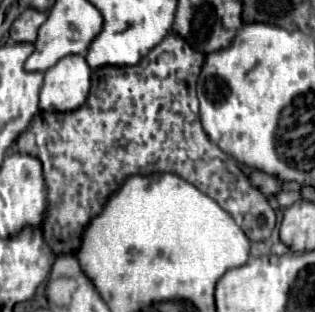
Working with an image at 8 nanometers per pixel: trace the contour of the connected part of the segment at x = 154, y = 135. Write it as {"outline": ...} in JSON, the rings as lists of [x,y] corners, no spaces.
{"outline":[[[168,34],[156,48],[150,50],[148,56],[144,56],[138,64],[134,66],[108,66],[108,68],[98,68],[92,72],[92,88],[90,88],[90,96],[88,100],[74,112],[42,112],[42,130],[40,130],[40,114],[32,118],[32,124],[28,126],[26,132],[20,134],[20,138],[16,140],[18,152],[28,152],[34,154],[38,158],[42,158],[42,166],[44,166],[44,178],[46,178],[46,186],[48,186],[48,214],[46,220],[42,224],[42,232],[44,232],[44,240],[50,244],[50,248],[56,254],[76,254],[80,244],[82,244],[82,234],[88,226],[88,222],[98,216],[102,212],[102,206],[106,204],[106,200],[122,186],[124,176],[134,176],[134,174],[154,174],[154,172],[170,172],[170,174],[178,174],[184,180],[190,180],[190,184],[198,184],[198,190],[206,192],[206,196],[210,196],[212,200],[218,200],[218,204],[222,204],[222,208],[226,208],[226,212],[230,212],[230,216],[234,216],[234,222],[246,232],[246,236],[252,242],[260,242],[260,240],[268,240],[274,224],[276,224],[276,214],[272,210],[272,206],[268,204],[268,200],[258,192],[258,188],[254,188],[248,180],[248,176],[238,168],[236,160],[232,156],[228,156],[226,152],[222,152],[214,142],[210,142],[210,138],[206,136],[206,132],[202,130],[200,124],[200,116],[198,116],[198,98],[196,98],[196,78],[200,74],[200,68],[204,64],[204,54],[192,50],[186,40],[182,40],[178,34]]]}

